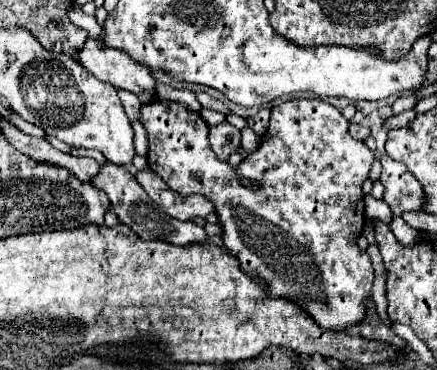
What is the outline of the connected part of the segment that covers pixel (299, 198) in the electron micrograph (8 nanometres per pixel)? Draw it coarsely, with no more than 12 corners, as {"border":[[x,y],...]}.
{"border":[[287,100],[255,162],[177,102],[141,108],[149,168],[213,202],[223,248],[321,330],[365,320],[375,152]]}

